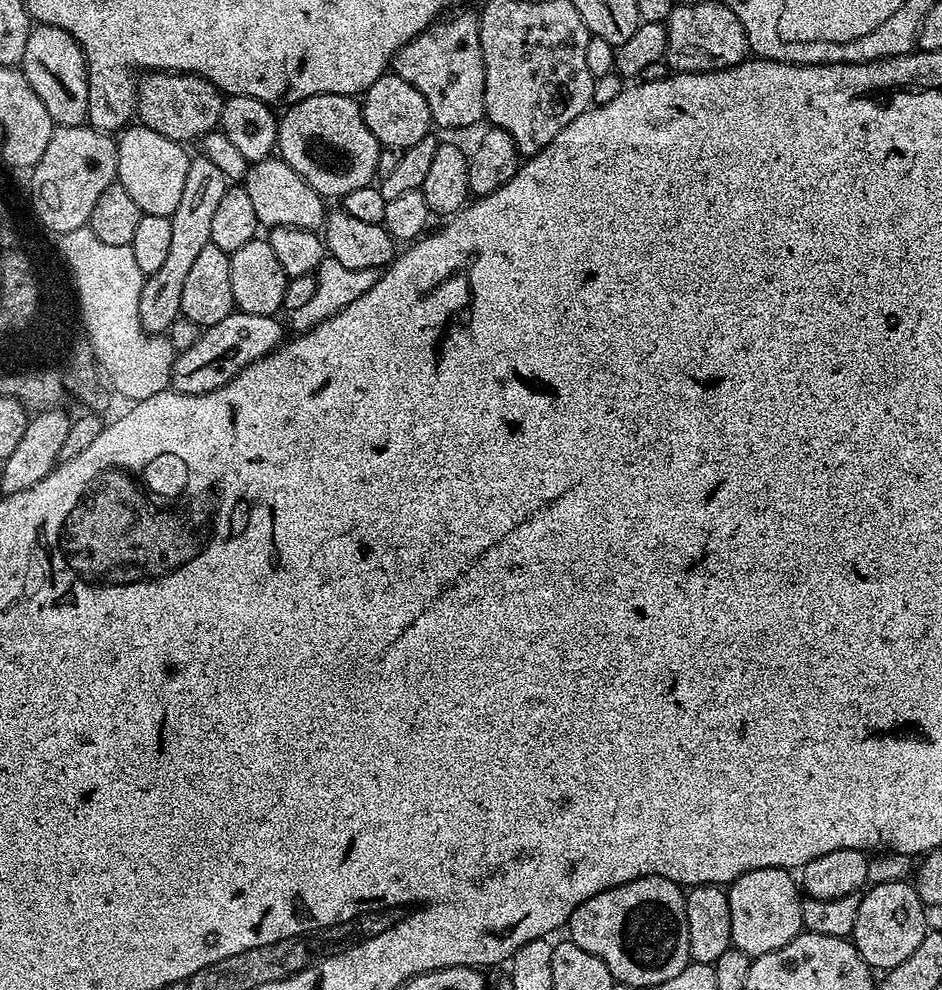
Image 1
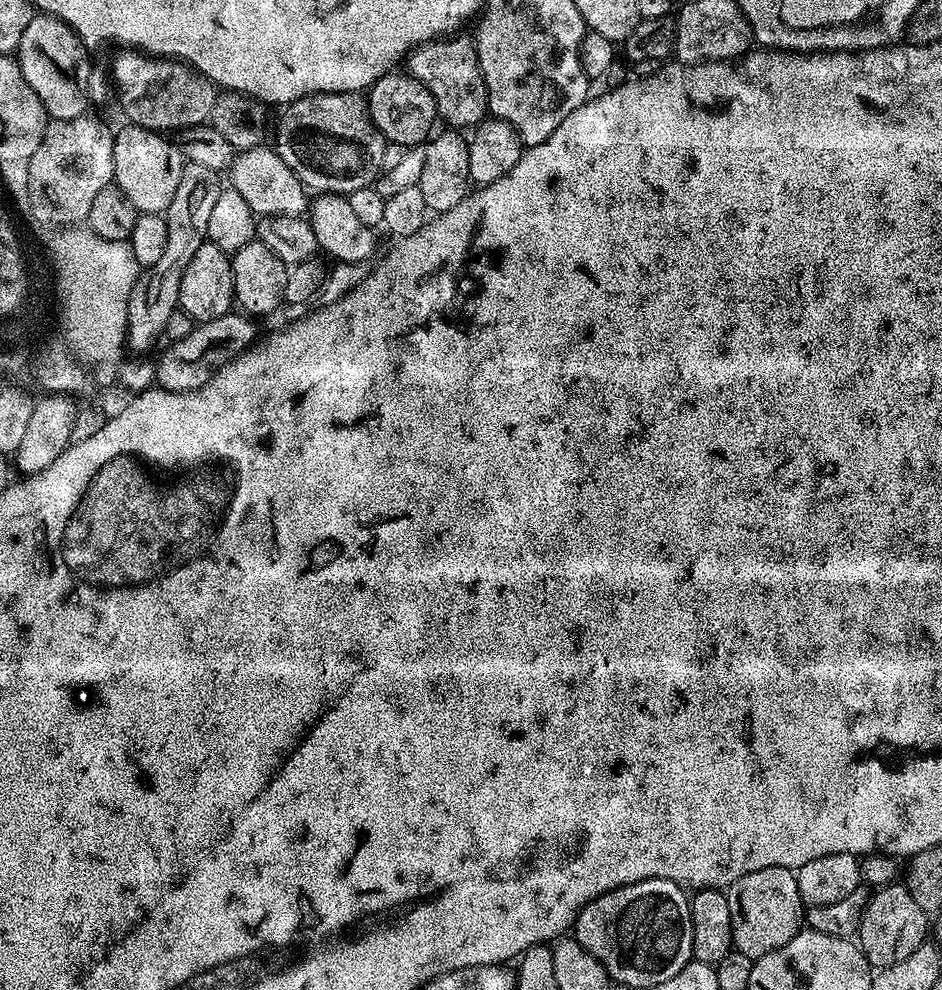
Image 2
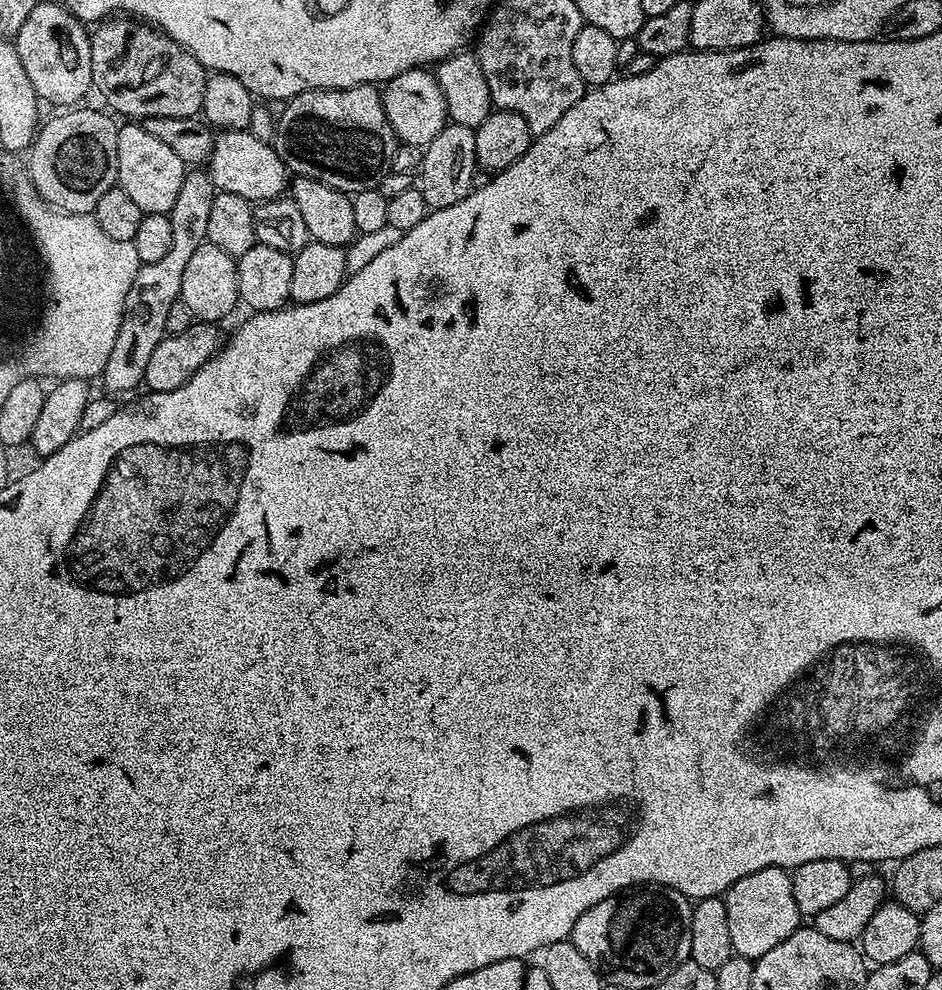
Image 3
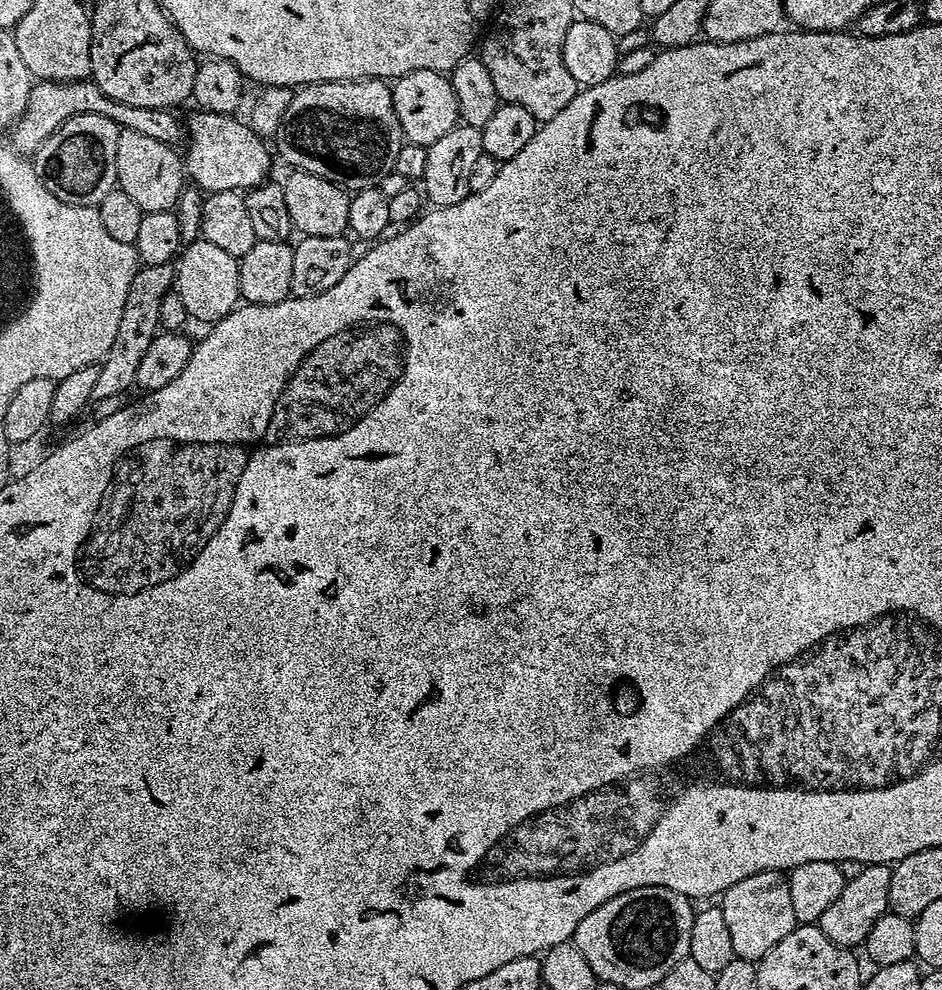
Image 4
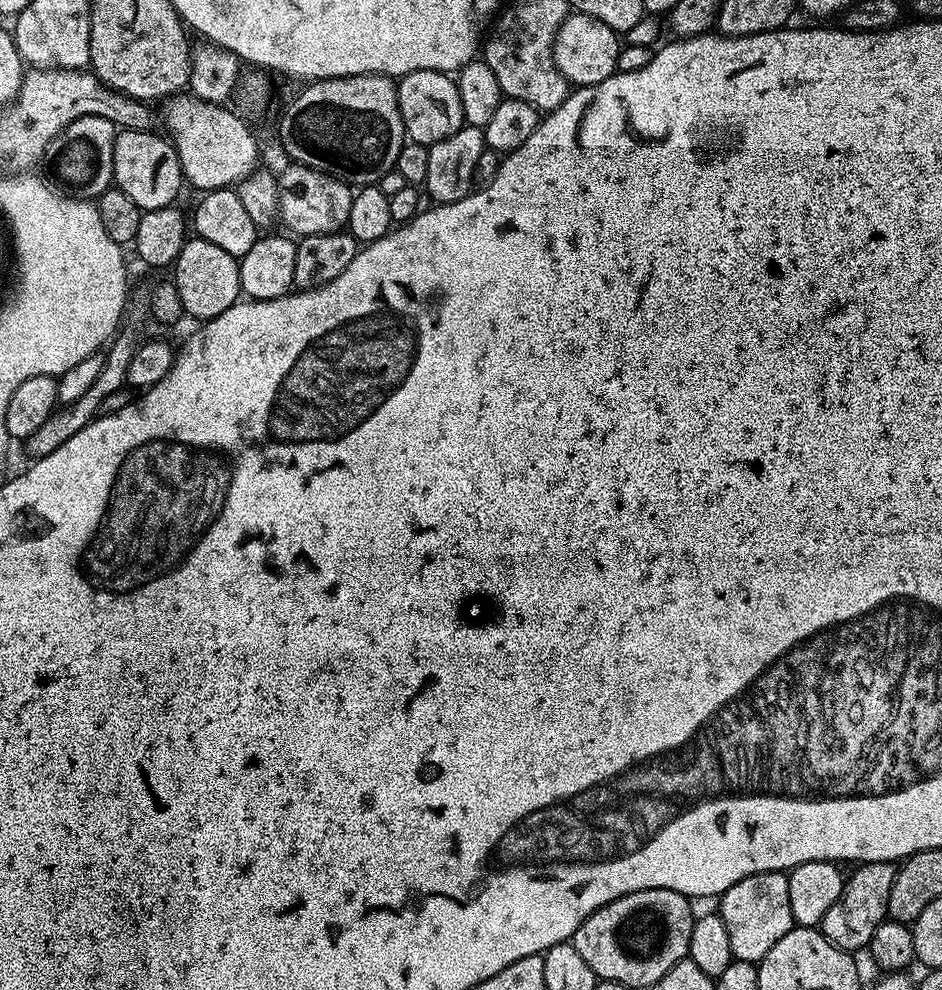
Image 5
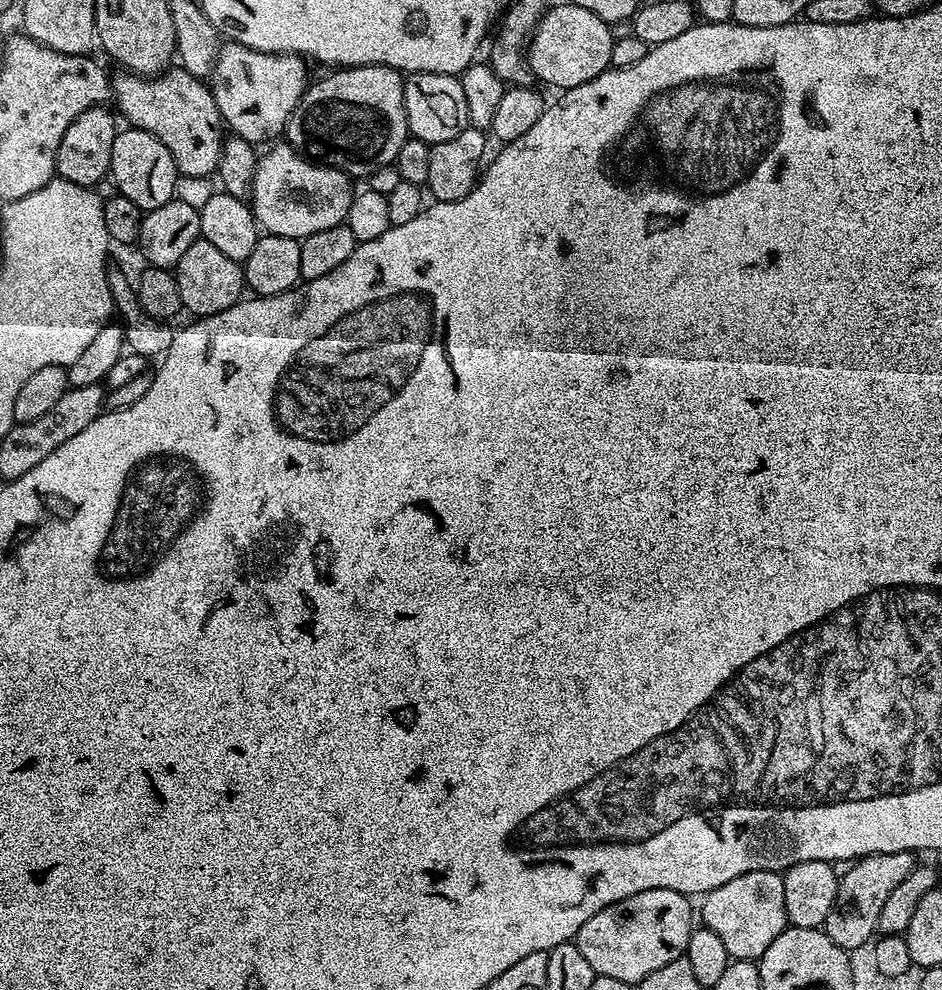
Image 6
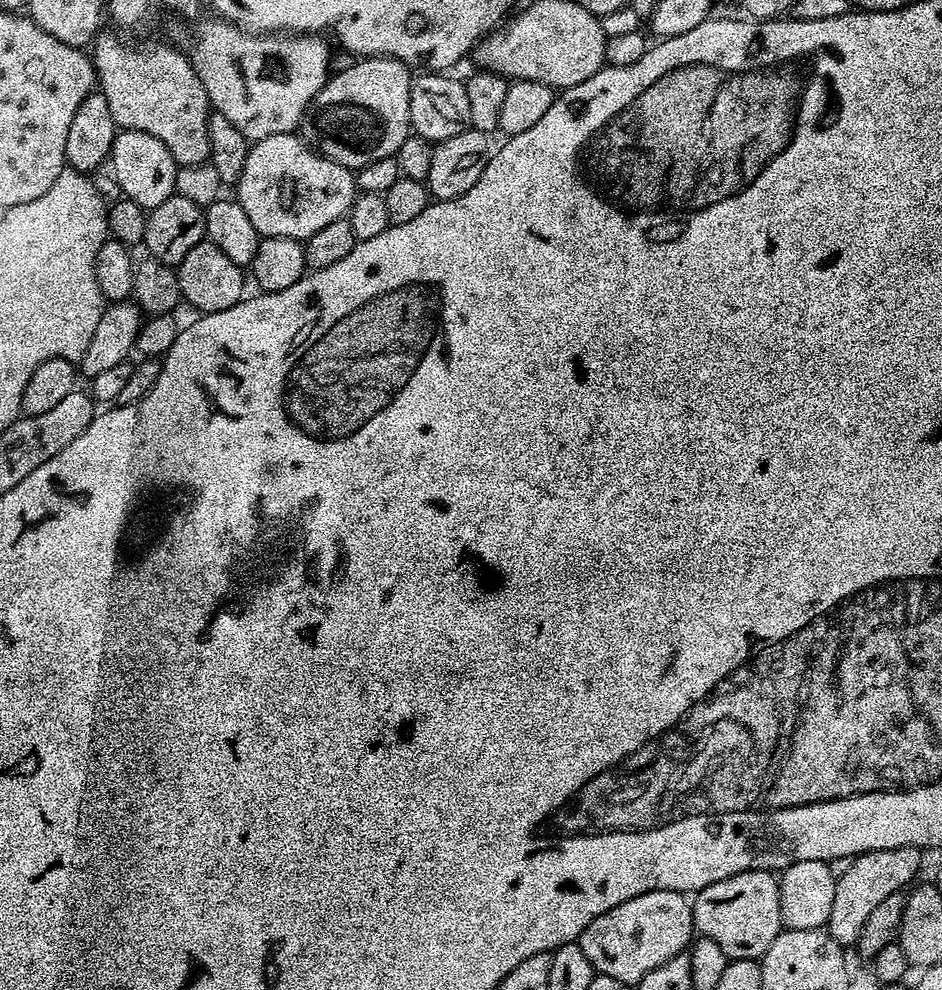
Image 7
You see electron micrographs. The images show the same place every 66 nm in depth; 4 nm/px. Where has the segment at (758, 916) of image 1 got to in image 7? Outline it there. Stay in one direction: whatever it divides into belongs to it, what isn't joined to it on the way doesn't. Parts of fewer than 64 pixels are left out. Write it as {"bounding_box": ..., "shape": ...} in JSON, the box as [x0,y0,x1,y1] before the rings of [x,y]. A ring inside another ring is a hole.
{"bounding_box":[690,872,782,961],"shape":[[[743,872],[714,882],[690,900],[692,923],[700,936],[722,946],[729,960],[759,961],[782,931],[780,885],[772,872]]]}

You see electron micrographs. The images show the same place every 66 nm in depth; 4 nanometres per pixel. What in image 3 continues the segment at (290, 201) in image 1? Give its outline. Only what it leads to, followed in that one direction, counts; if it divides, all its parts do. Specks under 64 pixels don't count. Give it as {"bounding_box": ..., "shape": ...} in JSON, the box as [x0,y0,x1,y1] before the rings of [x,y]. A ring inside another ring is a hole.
{"bounding_box":[206,130,290,202],"shape":[[[252,130],[221,131],[212,141],[212,153],[206,161],[206,171],[216,189],[238,194],[249,202],[274,200],[285,195],[290,184],[290,173],[280,161],[271,143],[259,140]]]}

